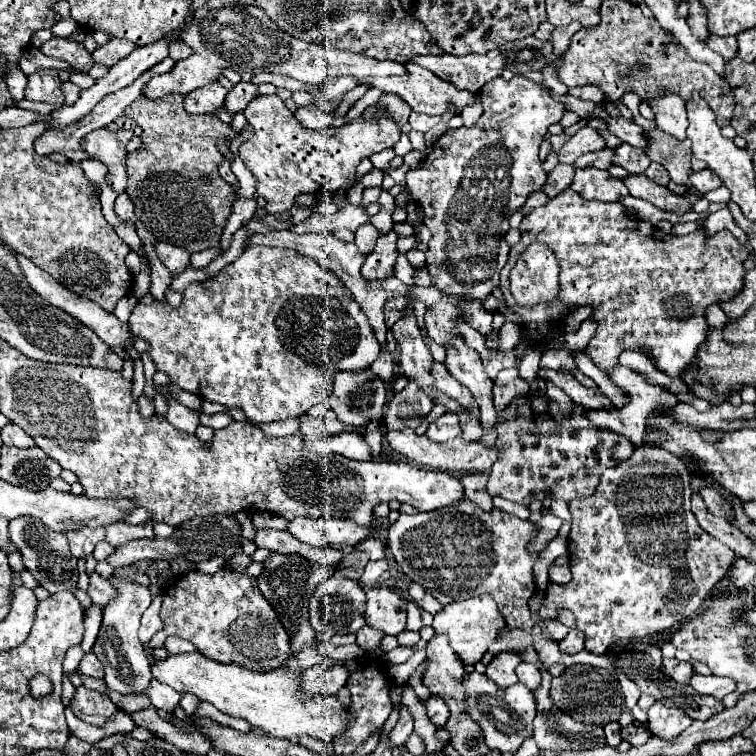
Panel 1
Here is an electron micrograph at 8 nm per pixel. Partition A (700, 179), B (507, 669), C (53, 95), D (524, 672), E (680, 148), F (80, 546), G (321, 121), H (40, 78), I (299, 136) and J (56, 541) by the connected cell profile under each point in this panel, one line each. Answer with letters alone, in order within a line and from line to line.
A
B
C H
D
E
F
G
I
J

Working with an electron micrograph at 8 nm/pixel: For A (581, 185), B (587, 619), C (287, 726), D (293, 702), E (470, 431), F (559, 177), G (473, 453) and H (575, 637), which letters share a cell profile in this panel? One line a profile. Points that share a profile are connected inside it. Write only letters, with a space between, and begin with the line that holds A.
A
B
C D
E
F
G
H

